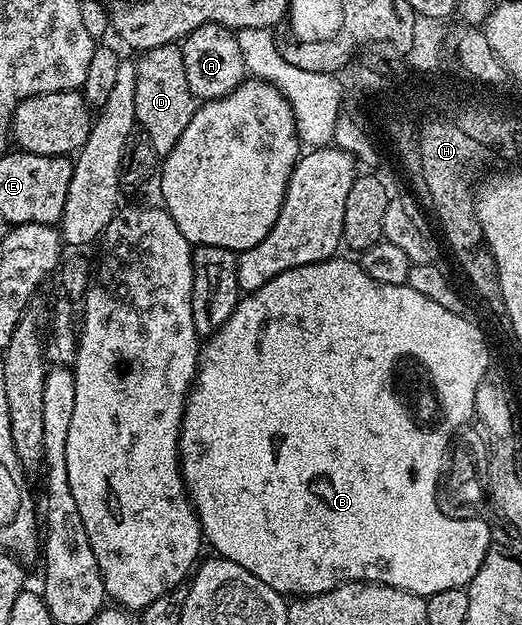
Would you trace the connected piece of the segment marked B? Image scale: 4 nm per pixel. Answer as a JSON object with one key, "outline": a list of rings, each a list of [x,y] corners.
{"outline":[[[342,258],[288,269],[280,273],[280,277],[272,277],[268,285],[243,294],[232,317],[201,344],[198,374],[186,397],[182,432],[178,438],[178,464],[182,466],[186,493],[202,524],[202,538],[209,546],[210,543],[214,546],[215,556],[248,569],[252,577],[260,577],[264,585],[276,589],[283,597],[319,595],[339,583],[383,583],[423,597],[444,593],[444,589],[465,588],[472,577],[476,577],[488,550],[486,523],[482,517],[476,517],[470,527],[446,527],[446,519],[441,519],[438,512],[432,510],[432,481],[438,477],[434,443],[426,443],[428,437],[408,429],[406,414],[398,408],[398,403],[394,403],[394,395],[390,395],[388,376],[394,359],[398,359],[402,351],[414,351],[417,359],[426,359],[426,363],[430,363],[430,371],[434,371],[432,383],[438,383],[442,402],[450,415],[458,421],[462,418],[468,421],[474,415],[474,394],[480,379],[492,367],[486,339],[465,314],[457,315],[436,305],[436,301],[428,301],[428,297],[416,293],[411,287],[372,281],[372,277],[364,273],[361,262]]]}

